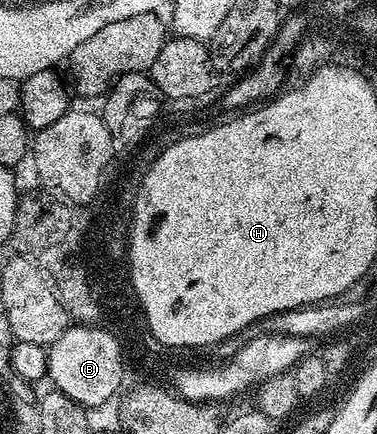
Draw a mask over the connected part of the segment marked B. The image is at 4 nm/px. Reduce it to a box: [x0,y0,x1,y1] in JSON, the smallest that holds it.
[47,324,120,408]

